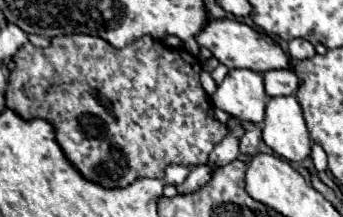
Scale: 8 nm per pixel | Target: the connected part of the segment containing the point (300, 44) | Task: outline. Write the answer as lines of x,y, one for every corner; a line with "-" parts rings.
292,39
288,43
288,51
290,51
292,59
310,59
312,55
316,55
314,45
308,43
306,39

